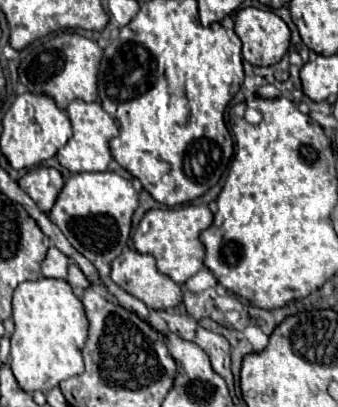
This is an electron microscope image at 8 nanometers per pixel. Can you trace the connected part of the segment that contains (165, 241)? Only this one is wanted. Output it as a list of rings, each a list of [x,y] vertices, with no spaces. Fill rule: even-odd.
[[[188,204],[168,210],[148,210],[132,236],[134,248],[140,254],[154,256],[158,272],[170,276],[176,284],[182,284],[204,266],[202,264],[204,246],[198,240],[198,236],[202,230],[206,230],[212,224],[210,216],[212,212],[208,210],[206,204]]]

